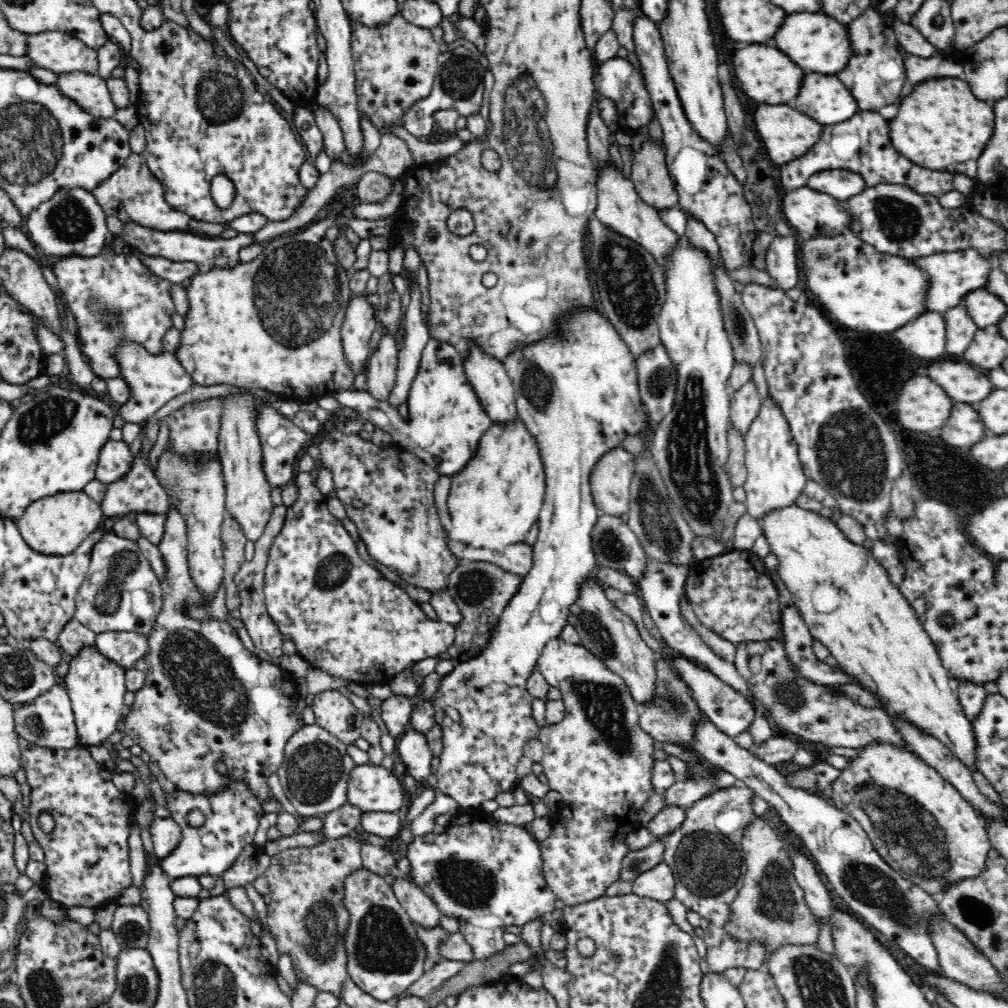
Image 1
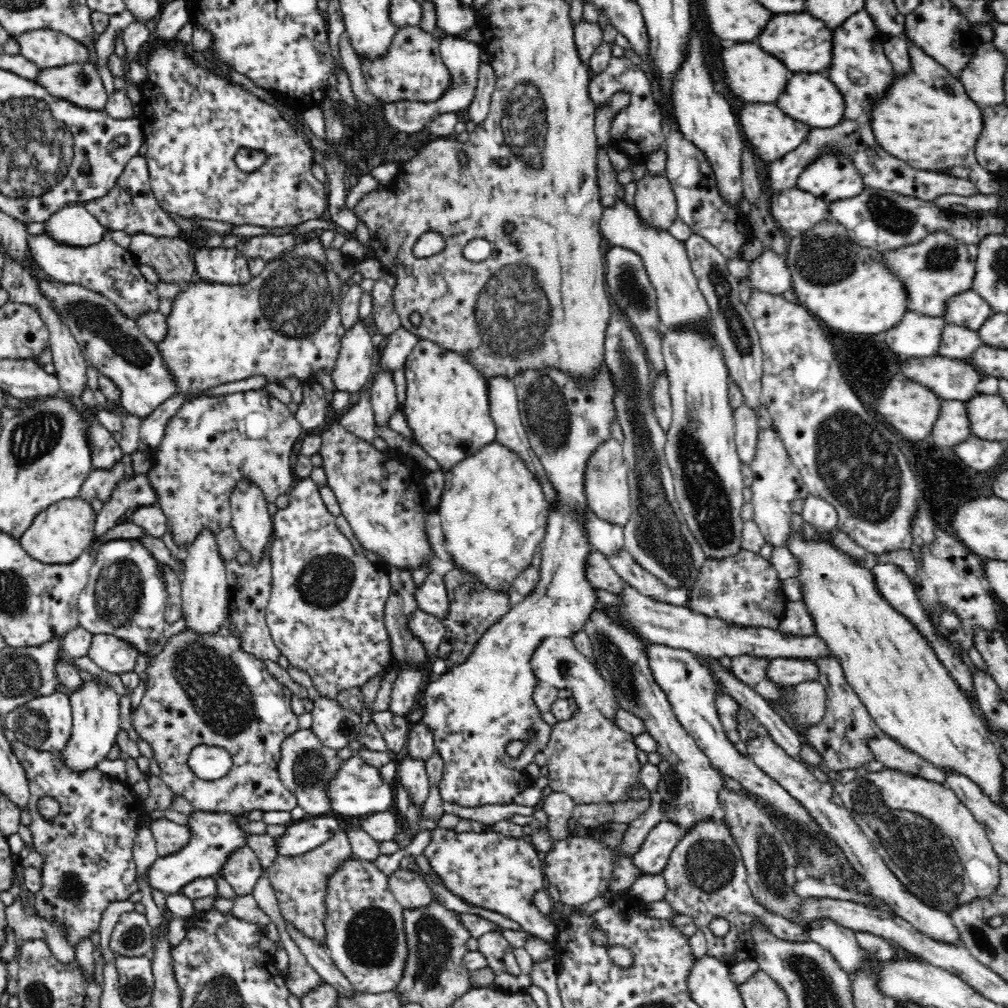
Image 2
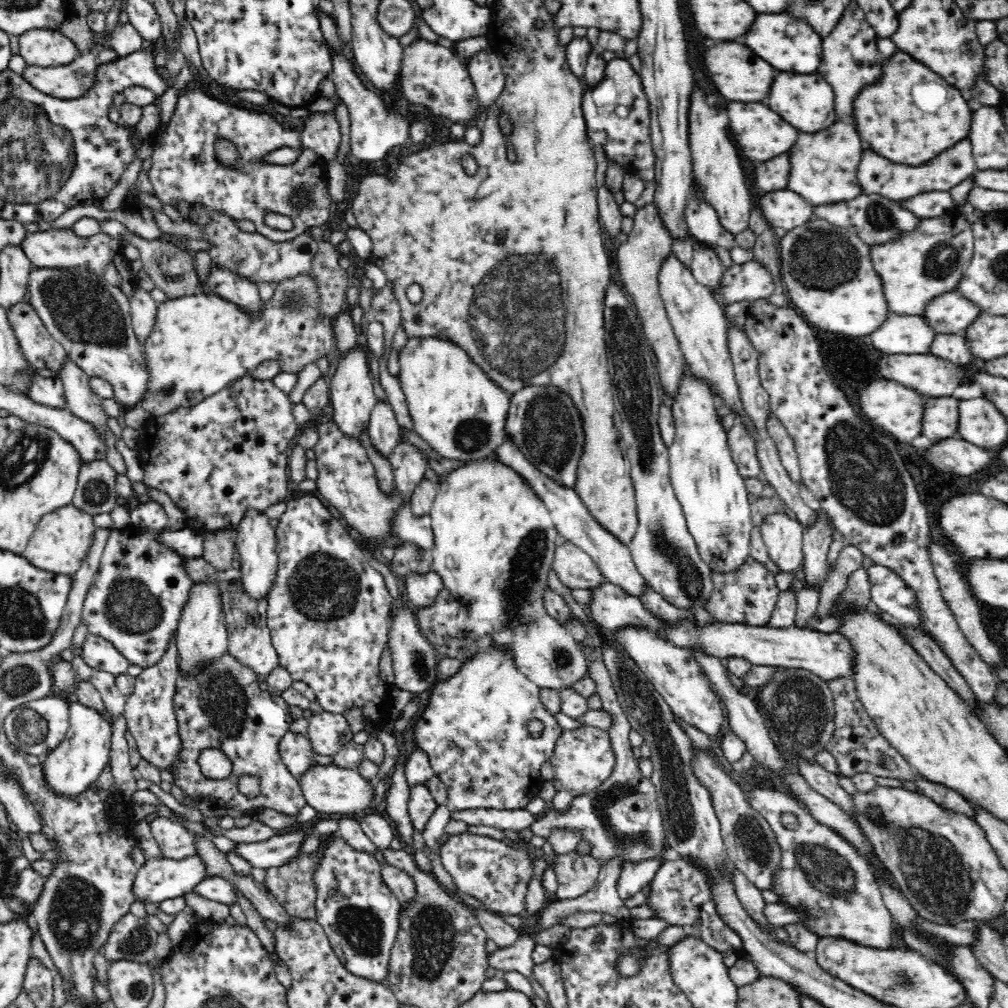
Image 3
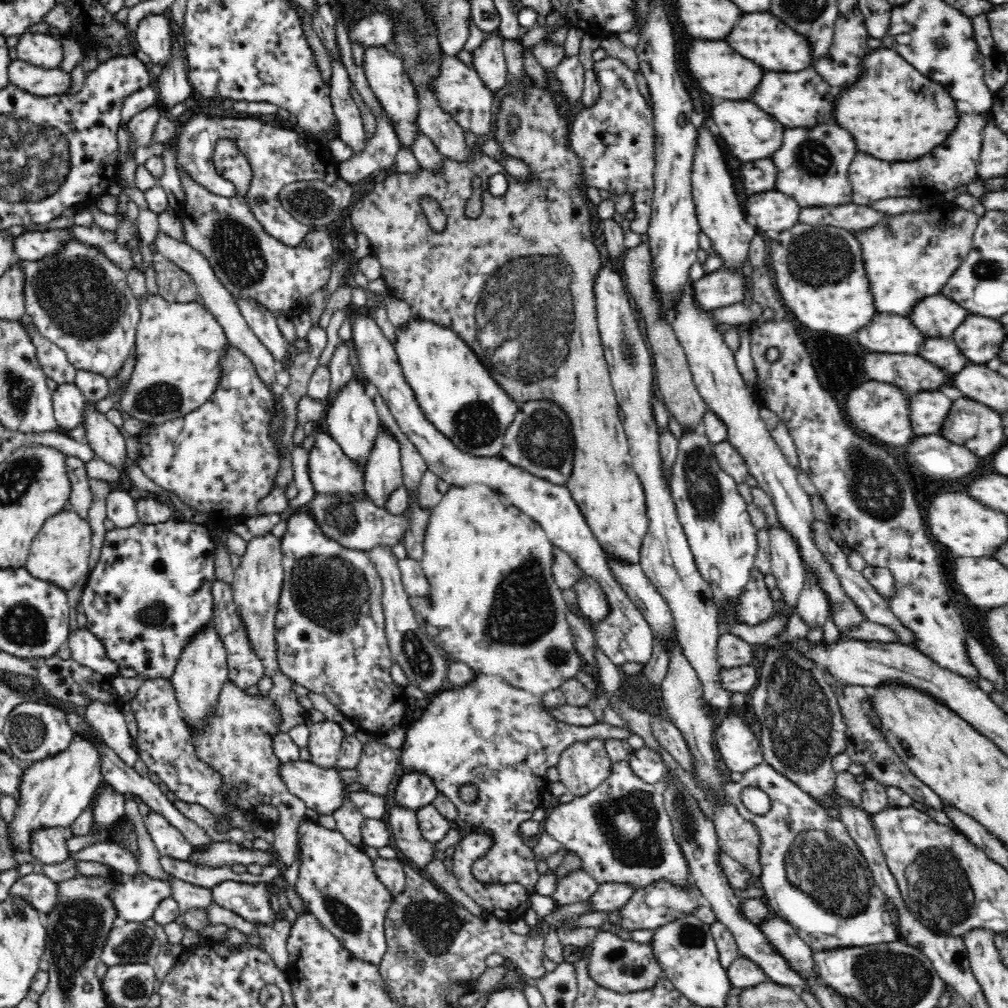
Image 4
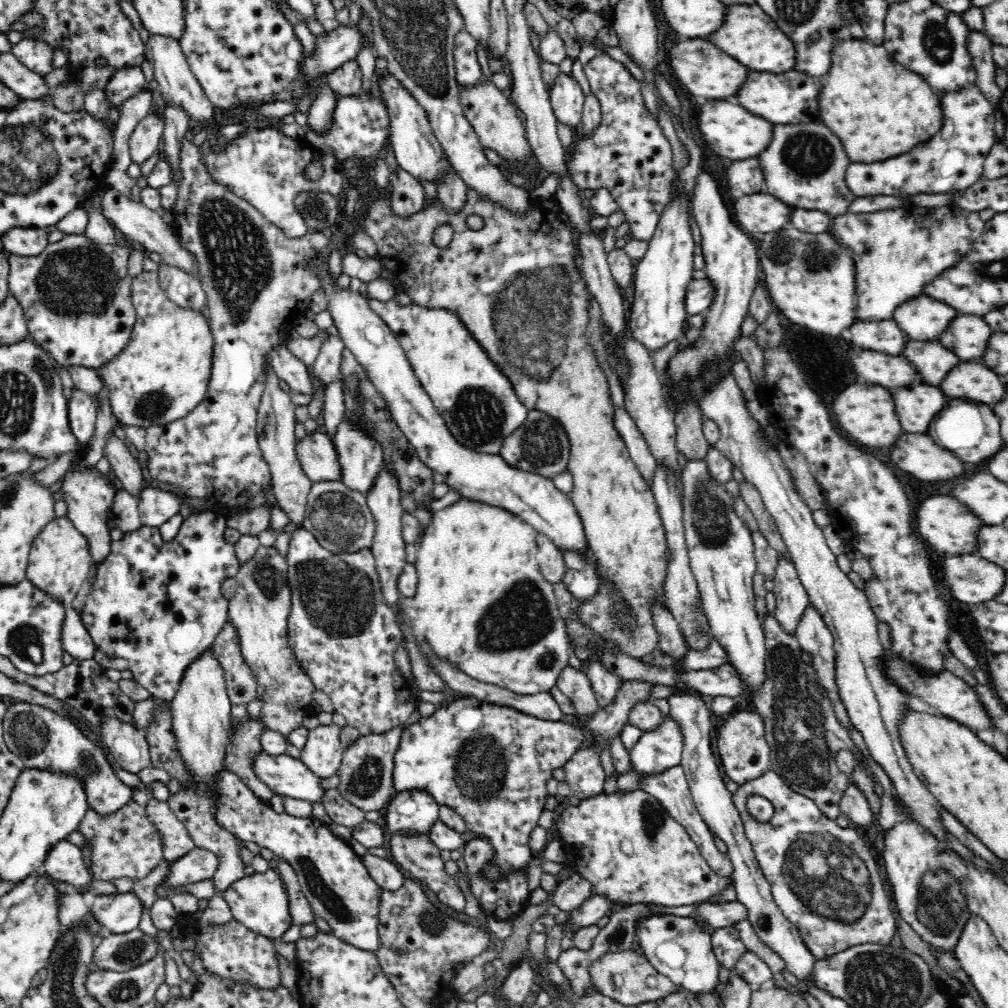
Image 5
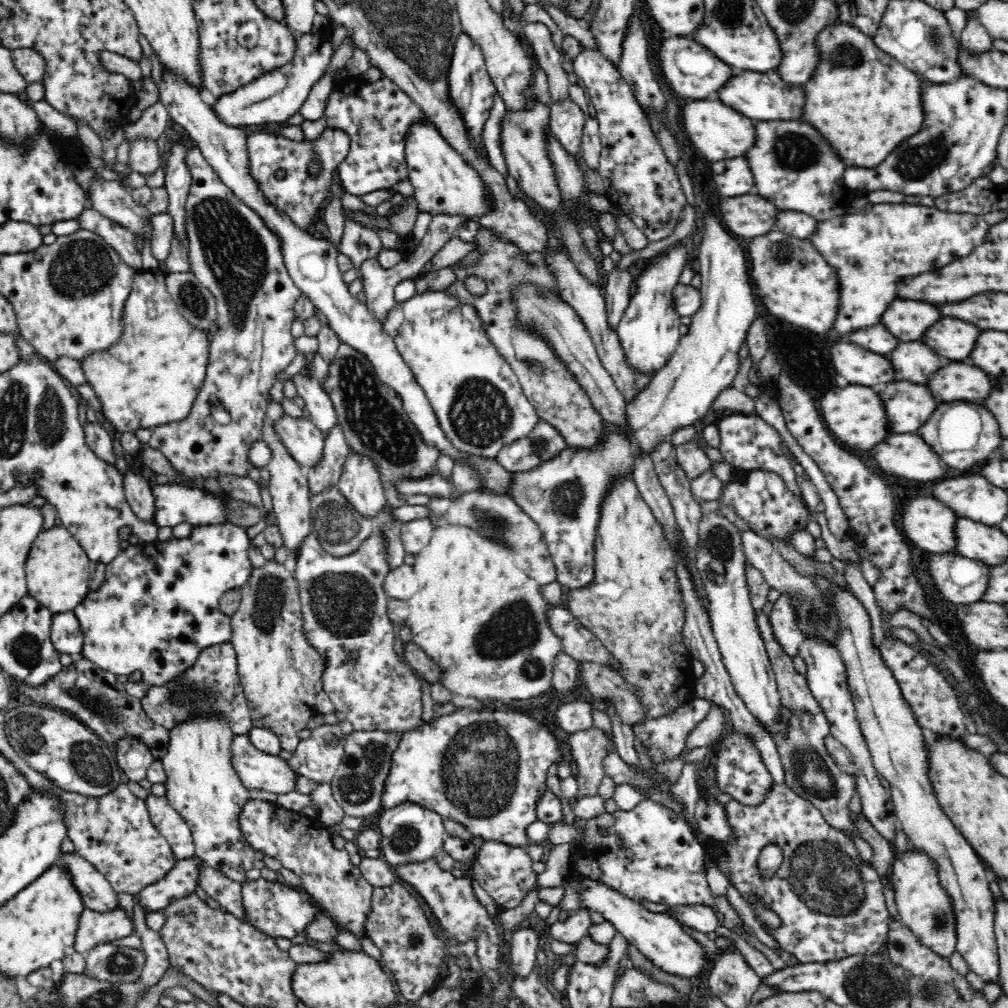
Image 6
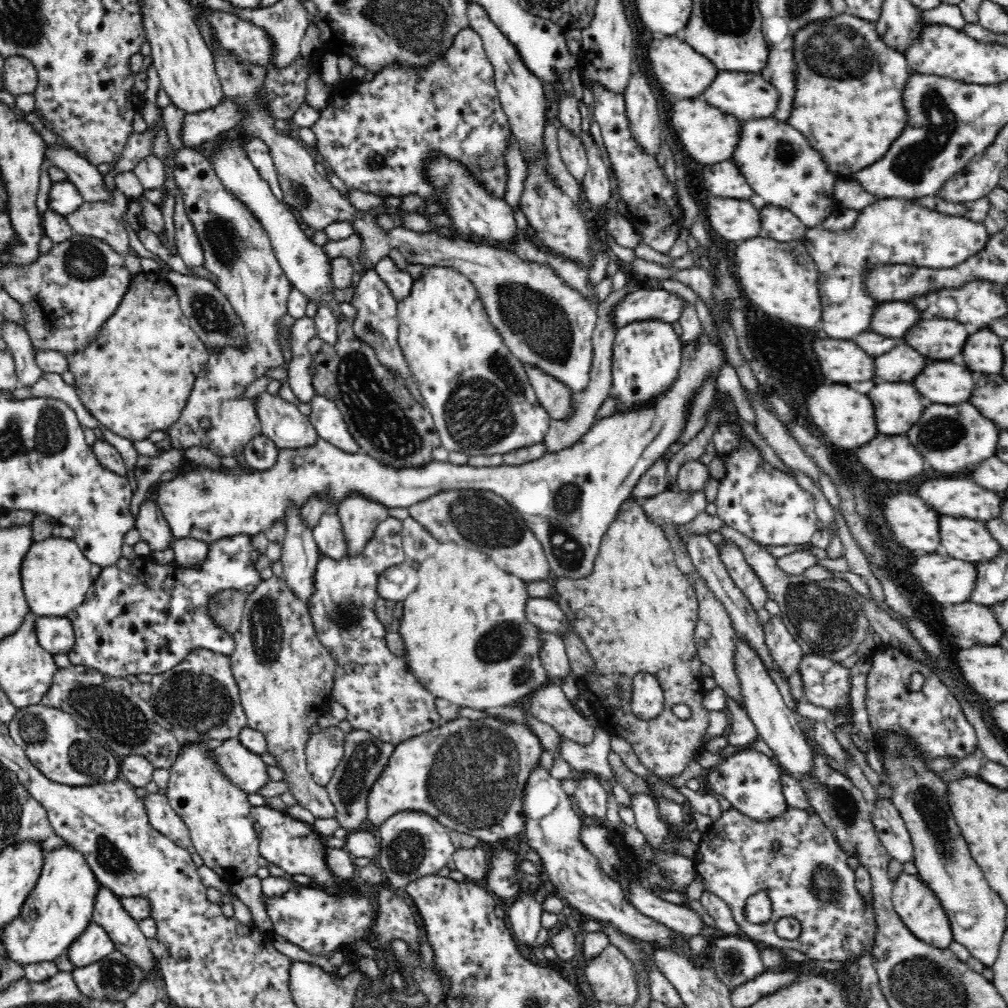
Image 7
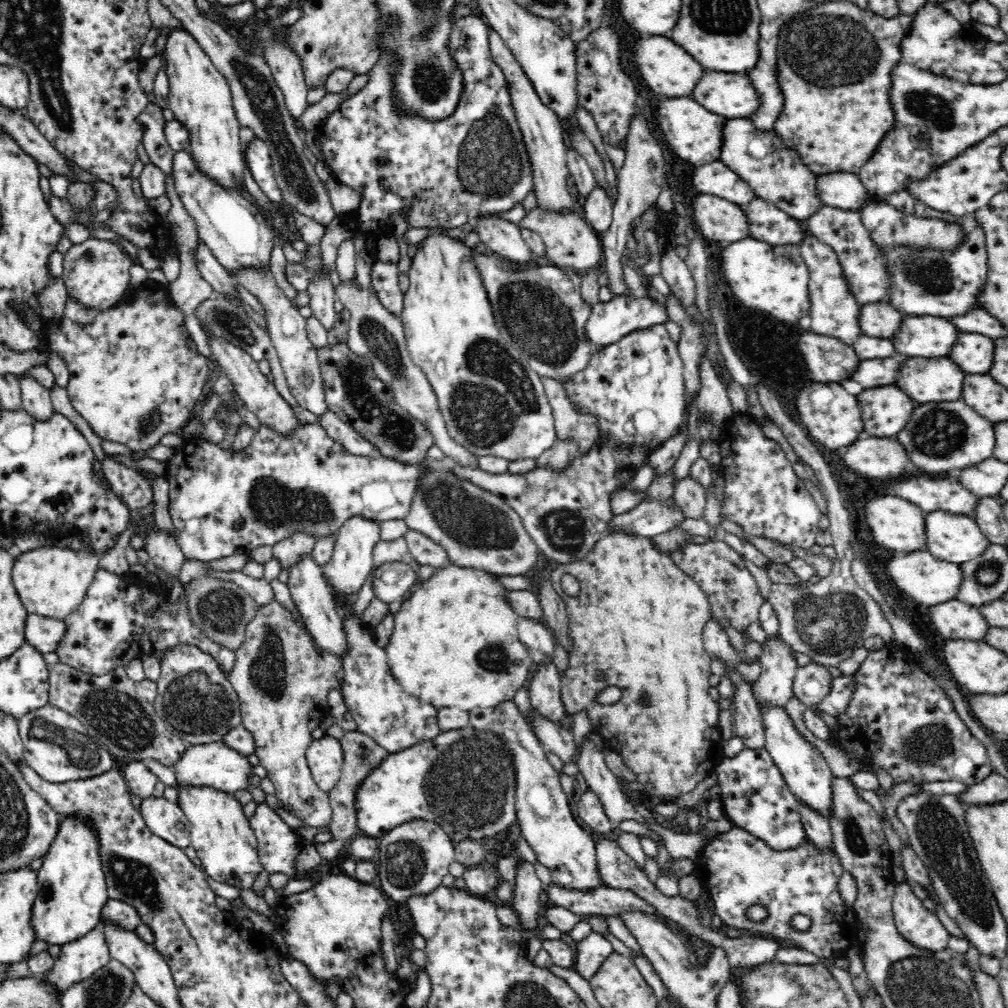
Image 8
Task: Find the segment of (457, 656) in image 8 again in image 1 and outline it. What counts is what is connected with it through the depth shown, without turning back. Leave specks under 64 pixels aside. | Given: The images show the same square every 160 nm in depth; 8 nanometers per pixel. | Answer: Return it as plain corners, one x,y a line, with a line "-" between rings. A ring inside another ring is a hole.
520,414
511,421
493,422
483,432
474,458
458,475
452,476
447,507
452,515
452,540
476,547
499,549
507,544
524,541
533,523
537,523
546,488
546,473
536,437
530,433
-
560,638
549,640
537,659
536,667
538,671
544,675
547,684
559,690
559,694
561,694
560,699
565,706
564,718
559,723
541,727
539,734
539,740
544,746
544,756
542,756
541,760
542,767
544,767
543,773
548,777
550,790
554,790
560,795
560,804
558,804
554,816
550,817
550,834
548,834
543,841
539,841
543,860
542,875
544,876
547,886
550,887
550,890
553,890
556,899
562,900
565,905
574,906
604,896
606,888
612,883
620,880
623,868
622,860
624,860
626,854
631,851
628,842
626,842
626,835
641,827
638,818
640,818
642,808
644,808
644,804
650,800
650,797
654,795
654,791
658,791
654,788
655,785
653,782
654,766
657,762
656,758
654,758
654,752
656,752
656,750
662,750
663,744
658,743
650,733
645,732
645,730
641,728
639,723
640,705
634,701
634,697
632,697
632,693
630,693
630,687
626,685
626,681
622,679
622,675
612,671
612,669
604,663
604,660
590,652
588,647
585,647
581,643
570,644

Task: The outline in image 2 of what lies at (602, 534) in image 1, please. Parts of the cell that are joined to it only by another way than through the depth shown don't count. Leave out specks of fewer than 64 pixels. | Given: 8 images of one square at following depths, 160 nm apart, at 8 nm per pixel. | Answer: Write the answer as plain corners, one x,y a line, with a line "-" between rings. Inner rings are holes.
626,547
614,554
608,554
608,562
627,584
640,594
650,596
654,600
664,601
676,606
687,606
689,590
685,586
672,587
651,572
644,569

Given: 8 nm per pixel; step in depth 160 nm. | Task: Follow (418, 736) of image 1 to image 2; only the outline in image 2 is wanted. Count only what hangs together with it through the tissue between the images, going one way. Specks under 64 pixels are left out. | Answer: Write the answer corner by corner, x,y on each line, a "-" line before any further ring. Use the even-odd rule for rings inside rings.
406,752
406,756
397,766
396,783
408,792
412,805
422,807
429,796
431,786
426,762
420,758
413,758
410,752

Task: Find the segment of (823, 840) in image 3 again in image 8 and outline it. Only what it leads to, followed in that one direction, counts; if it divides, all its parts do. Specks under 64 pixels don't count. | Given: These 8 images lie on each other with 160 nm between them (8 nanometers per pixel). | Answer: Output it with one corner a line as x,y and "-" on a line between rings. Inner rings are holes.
732,826
729,831
720,833
709,845
704,846
695,863
695,869
698,870
698,876
702,876
699,878
701,885
710,892
715,902
719,918
730,927
757,932
764,937
773,937
820,958
845,956
849,948
860,943
856,913
853,907
848,908
842,902
838,891
838,882
843,873
842,863
834,853
820,853
808,838
798,848
775,851
764,841
752,836
752,833
-
754,905
762,905
768,911
768,916
762,920
749,918
747,908
-
796,914
805,914
811,918
811,925
804,932
797,932
791,925
792,917

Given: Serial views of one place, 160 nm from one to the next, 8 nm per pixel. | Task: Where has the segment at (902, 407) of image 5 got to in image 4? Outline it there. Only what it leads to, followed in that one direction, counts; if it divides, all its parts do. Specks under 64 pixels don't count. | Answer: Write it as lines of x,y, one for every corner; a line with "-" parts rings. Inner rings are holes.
920,392
918,396
912,396
910,400
914,400
914,404
910,406
914,432
918,436
940,435
952,409
952,400
944,396
942,392

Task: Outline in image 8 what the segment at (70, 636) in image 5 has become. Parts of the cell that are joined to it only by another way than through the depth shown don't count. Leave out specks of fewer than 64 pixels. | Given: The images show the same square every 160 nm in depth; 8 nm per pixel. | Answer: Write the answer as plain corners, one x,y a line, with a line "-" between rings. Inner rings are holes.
28,615
25,622
25,642
38,652
55,652
58,642
64,638
64,620

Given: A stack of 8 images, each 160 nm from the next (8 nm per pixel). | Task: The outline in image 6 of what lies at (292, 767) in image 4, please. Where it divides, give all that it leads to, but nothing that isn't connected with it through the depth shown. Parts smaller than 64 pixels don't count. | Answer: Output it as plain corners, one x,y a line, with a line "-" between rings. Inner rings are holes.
247,734
235,736
231,752
234,771
249,791
260,789
277,795
294,791
297,773
277,755
257,750

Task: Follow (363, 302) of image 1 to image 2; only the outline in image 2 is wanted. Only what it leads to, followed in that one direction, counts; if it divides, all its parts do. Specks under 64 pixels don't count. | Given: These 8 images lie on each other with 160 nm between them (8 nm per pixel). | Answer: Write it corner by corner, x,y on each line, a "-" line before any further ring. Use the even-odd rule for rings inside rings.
362,319
356,320
342,336
336,368
332,372
332,380
338,391
351,394
361,391
372,376
374,364
372,336
364,326

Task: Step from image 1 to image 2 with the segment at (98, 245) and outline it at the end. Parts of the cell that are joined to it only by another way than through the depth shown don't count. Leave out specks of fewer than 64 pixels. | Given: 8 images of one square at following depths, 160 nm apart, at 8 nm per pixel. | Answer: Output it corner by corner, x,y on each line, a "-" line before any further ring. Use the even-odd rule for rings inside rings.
84,201
66,203
64,206
57,208
43,222
43,233
49,236
54,242
79,248
98,244
105,236
105,229
105,226
86,209

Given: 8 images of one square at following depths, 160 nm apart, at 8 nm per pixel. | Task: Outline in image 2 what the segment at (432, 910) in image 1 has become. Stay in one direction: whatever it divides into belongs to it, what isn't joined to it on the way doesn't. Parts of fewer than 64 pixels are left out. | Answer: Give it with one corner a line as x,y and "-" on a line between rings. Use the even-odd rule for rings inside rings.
399,868
388,878
391,893
405,909
426,908
435,900
430,887
411,868

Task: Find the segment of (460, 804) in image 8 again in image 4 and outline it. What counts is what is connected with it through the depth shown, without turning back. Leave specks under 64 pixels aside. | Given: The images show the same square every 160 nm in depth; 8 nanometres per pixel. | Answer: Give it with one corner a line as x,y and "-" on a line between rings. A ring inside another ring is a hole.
474,673
475,675
463,685
445,686
439,690
420,718
410,725
400,749
402,769
404,772
414,770
428,774
434,780
438,792
443,792
456,806
459,823
466,824
469,828
480,827
494,837
494,846
484,858
473,865
475,878
487,884
519,882
533,894
539,878
537,860
533,849
524,844
517,828
520,822
532,819
536,808
544,805
546,788
550,784
545,778
546,770
552,766
556,767
560,753
574,742
604,738
628,741
633,732
629,728
608,723
584,727
562,722
547,708
538,693
528,692
518,685
508,683
500,673
-
469,784
477,787
476,802
467,803
460,798
460,788

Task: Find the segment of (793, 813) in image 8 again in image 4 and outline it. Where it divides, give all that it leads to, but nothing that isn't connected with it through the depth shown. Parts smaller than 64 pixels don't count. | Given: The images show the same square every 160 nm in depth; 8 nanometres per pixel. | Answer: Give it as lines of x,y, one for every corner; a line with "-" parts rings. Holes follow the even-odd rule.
726,715
716,730
721,766
743,774
764,762
761,742
738,715

